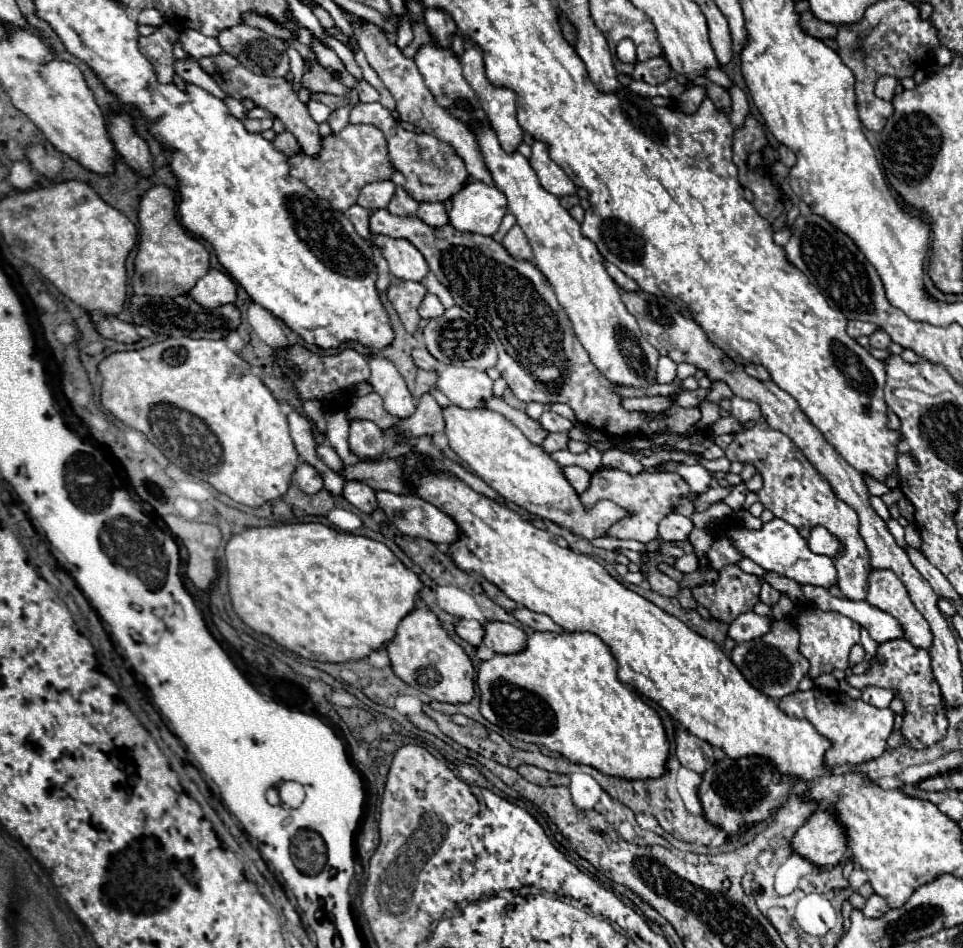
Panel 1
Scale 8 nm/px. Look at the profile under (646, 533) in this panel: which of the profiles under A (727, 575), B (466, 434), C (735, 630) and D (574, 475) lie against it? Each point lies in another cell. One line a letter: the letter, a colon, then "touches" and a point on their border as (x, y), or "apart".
A: apart
B: touches (601, 501)
C: apart
D: touches (588, 486)

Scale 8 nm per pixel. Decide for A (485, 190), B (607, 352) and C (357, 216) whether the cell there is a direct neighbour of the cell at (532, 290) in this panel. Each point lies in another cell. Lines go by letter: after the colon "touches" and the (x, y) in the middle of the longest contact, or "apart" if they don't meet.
A: touches (471, 232)
B: touches (572, 326)
C: touches (368, 223)

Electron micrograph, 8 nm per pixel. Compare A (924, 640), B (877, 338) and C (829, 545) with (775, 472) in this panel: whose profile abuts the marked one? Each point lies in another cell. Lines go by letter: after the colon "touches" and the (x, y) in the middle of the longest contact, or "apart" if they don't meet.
A: touches (866, 583)
B: apart
C: touches (833, 534)

